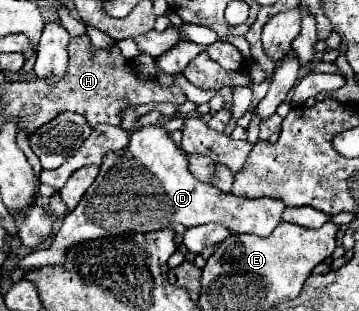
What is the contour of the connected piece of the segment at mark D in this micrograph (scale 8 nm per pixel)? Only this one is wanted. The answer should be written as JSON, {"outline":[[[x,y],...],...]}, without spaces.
{"outline":[[[157,124],[139,128],[131,134],[131,142],[125,150],[111,152],[101,164],[101,172],[81,202],[63,220],[61,230],[55,234],[55,242],[49,250],[35,250],[25,256],[21,268],[39,268],[63,264],[69,246],[79,242],[91,242],[95,238],[107,238],[129,232],[155,232],[169,228],[169,224],[183,224],[185,228],[201,226],[207,222],[219,222],[235,234],[269,236],[281,222],[285,204],[275,198],[239,198],[211,184],[199,182],[187,168],[187,156],[169,138],[169,132]]]}

